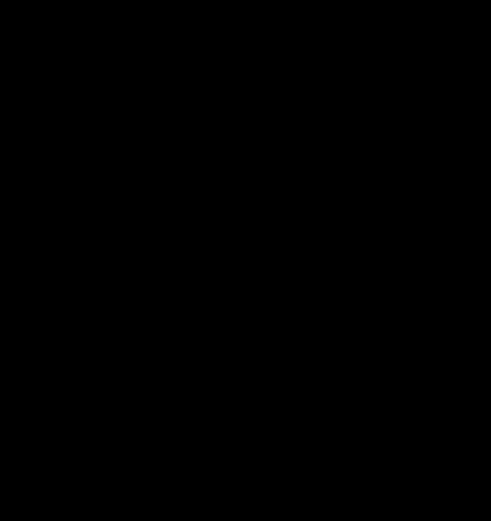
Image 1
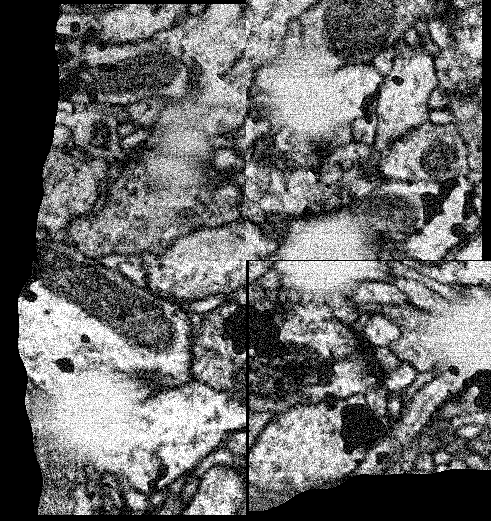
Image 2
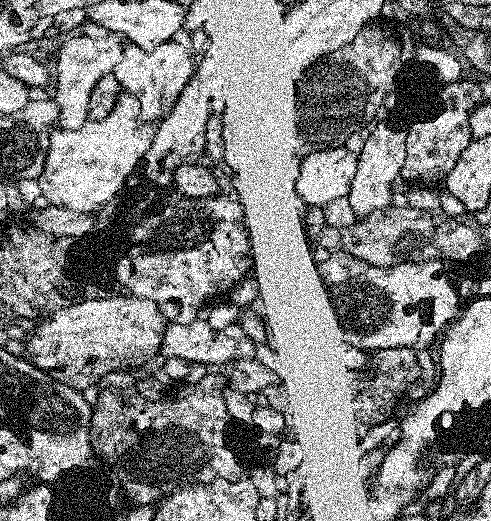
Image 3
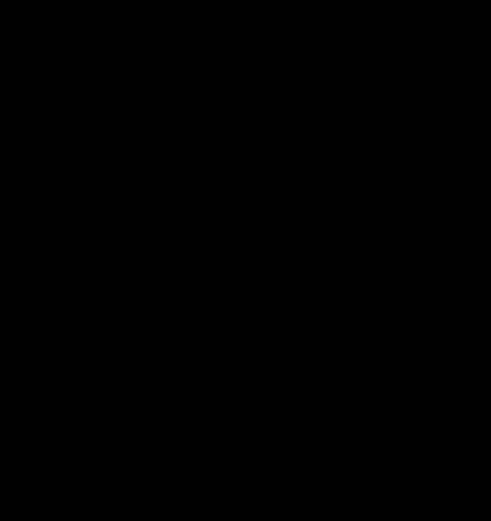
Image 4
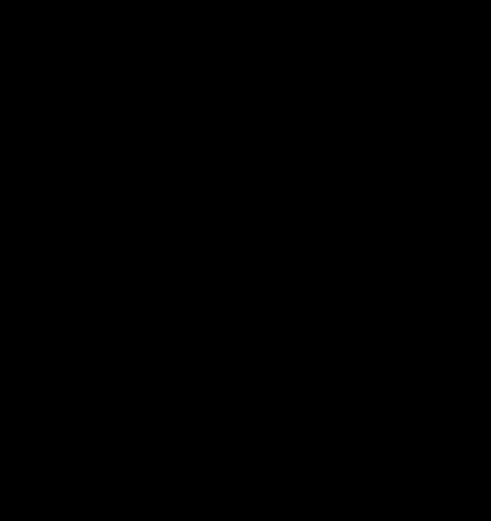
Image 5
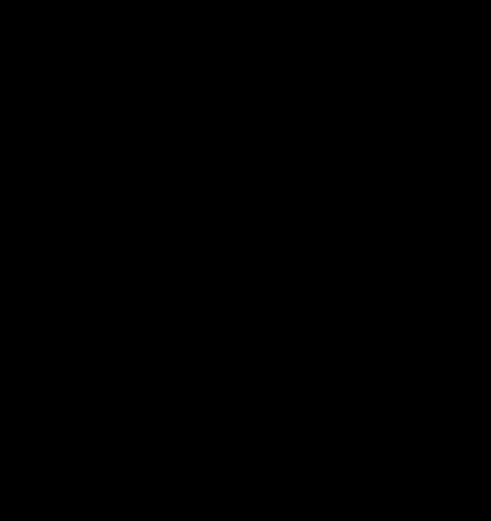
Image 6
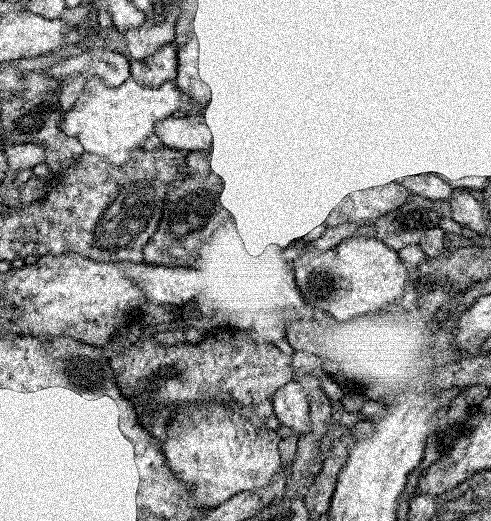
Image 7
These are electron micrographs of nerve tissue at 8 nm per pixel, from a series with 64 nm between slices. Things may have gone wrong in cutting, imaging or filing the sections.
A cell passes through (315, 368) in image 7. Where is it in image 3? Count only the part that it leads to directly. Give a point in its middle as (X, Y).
(241, 409)

